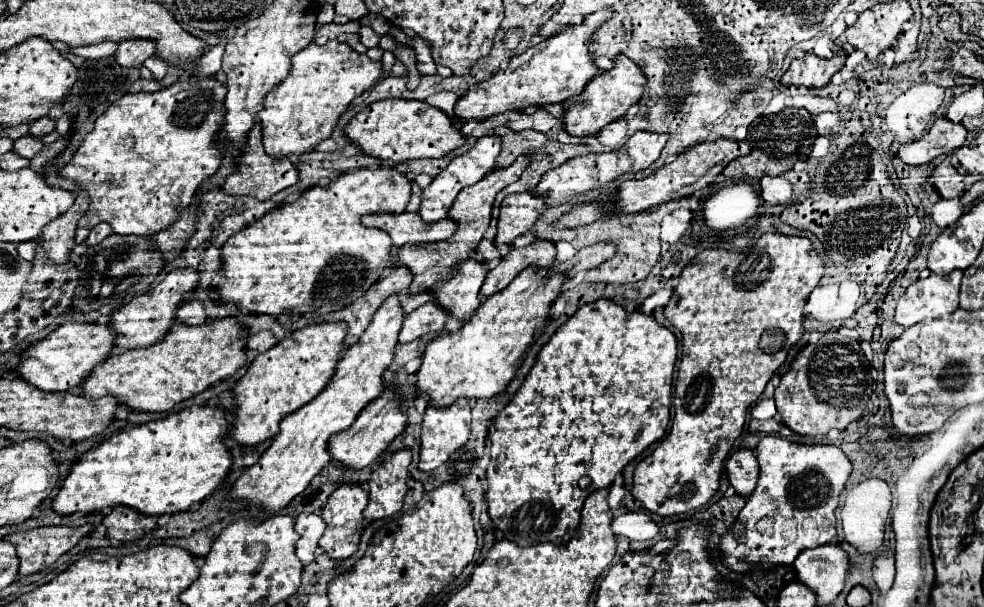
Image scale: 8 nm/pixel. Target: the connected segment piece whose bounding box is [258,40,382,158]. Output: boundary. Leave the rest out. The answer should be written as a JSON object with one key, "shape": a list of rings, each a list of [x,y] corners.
{"shape":[[[332,40],[324,46],[306,46],[292,58],[290,74],[266,94],[264,108],[258,112],[266,154],[282,158],[290,154],[300,156],[314,150],[320,140],[330,138],[338,118],[348,108],[348,104],[372,88],[380,76],[382,64],[372,62],[366,54],[354,52],[348,44]]]}

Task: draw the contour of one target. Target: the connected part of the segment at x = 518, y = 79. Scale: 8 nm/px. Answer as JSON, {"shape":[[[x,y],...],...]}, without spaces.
{"shape":[[[610,10],[594,12],[580,26],[568,26],[560,34],[542,40],[538,46],[530,46],[526,52],[510,58],[510,66],[504,72],[496,72],[492,78],[480,82],[474,90],[468,90],[454,106],[456,118],[468,120],[486,120],[494,114],[506,110],[524,110],[528,106],[542,106],[550,102],[564,102],[572,96],[578,96],[584,86],[598,74],[598,68],[592,64],[588,46],[598,24],[604,24],[612,16]]]}

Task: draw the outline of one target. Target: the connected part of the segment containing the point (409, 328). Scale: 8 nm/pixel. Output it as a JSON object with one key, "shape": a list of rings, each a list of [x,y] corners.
{"shape":[[[434,302],[422,304],[412,314],[408,314],[408,318],[404,320],[400,336],[398,336],[400,344],[412,342],[412,340],[416,340],[428,332],[434,332],[434,330],[442,332],[446,318],[448,318],[448,314],[438,304],[434,304]]]}

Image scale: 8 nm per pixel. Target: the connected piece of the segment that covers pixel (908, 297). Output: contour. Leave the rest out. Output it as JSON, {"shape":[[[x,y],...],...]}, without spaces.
{"shape":[[[954,270],[944,276],[930,274],[926,280],[916,280],[898,300],[896,322],[910,328],[916,322],[952,314],[958,310],[960,280],[962,270]]]}

